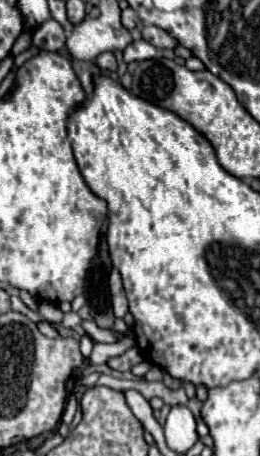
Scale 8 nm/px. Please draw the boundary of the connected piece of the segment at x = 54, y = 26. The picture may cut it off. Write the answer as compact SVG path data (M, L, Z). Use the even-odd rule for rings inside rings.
M47 20L45 24L41 24L33 32L33 44L39 50L61 50L65 46L65 32L61 24L57 24L55 20Z

